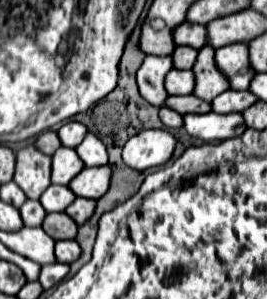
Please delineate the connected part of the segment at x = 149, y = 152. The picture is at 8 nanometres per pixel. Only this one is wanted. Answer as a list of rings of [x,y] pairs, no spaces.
[[[142,130],[126,142],[122,158],[130,168],[142,172],[166,164],[174,148],[176,138],[168,130]]]

